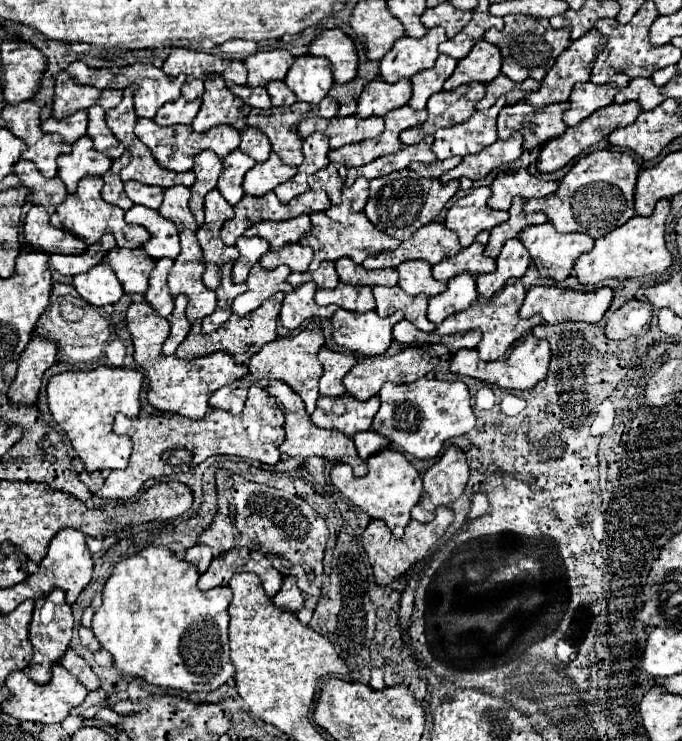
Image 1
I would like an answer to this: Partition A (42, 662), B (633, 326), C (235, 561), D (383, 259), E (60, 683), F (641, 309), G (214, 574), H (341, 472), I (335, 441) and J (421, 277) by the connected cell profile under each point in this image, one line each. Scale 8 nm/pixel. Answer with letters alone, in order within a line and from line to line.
A
B F
C G
D
E
H
I
J

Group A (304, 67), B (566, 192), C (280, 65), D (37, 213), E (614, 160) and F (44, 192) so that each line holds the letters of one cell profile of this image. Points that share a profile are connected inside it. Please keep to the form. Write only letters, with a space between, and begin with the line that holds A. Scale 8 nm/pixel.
A
B E
C
D
F

